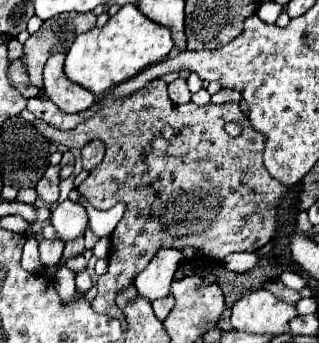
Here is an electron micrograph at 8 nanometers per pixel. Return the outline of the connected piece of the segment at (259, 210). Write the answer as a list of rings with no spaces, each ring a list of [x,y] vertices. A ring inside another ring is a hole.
[[[158,78],[150,80],[144,88],[132,92],[130,96],[106,96],[102,100],[102,108],[72,130],[56,130],[54,126],[48,126],[40,120],[34,120],[34,124],[50,142],[58,142],[66,148],[80,148],[90,140],[102,140],[106,144],[102,166],[96,166],[90,176],[78,186],[78,192],[98,210],[108,210],[118,202],[126,204],[124,218],[112,232],[108,272],[102,274],[96,282],[98,296],[92,302],[92,308],[100,314],[118,320],[124,318],[122,310],[116,306],[116,292],[132,284],[132,278],[148,266],[148,262],[160,248],[196,246],[206,256],[224,260],[232,252],[254,252],[268,244],[276,234],[278,208],[282,196],[288,192],[288,186],[276,182],[264,168],[264,136],[258,130],[252,130],[248,116],[244,116],[240,106],[234,102],[208,106],[196,106],[194,102],[188,102],[178,106],[168,98],[166,82]],[[226,122],[240,124],[240,136],[232,138],[224,130]]]

